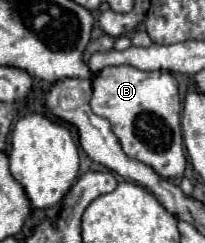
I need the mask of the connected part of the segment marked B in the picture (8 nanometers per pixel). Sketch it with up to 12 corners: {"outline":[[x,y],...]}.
{"outline":[[105,67],[91,109],[127,157],[183,177],[181,103],[169,71]]}

